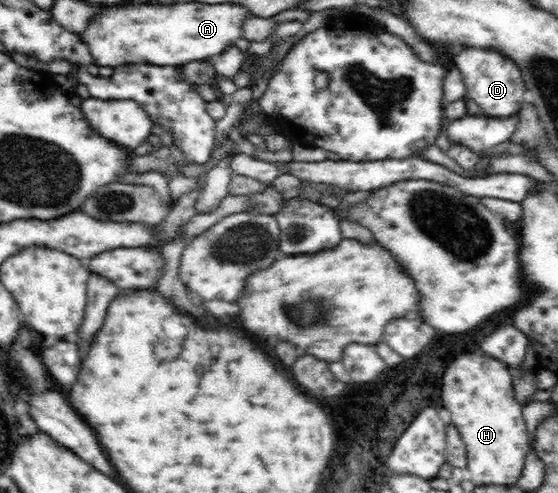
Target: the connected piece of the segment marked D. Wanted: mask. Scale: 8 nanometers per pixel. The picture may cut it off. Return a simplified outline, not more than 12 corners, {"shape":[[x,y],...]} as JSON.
{"shape":[[501,50],[455,57],[466,96],[489,117],[519,113],[522,70]]}

